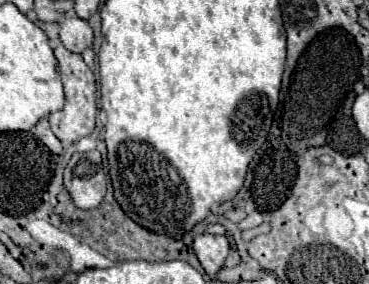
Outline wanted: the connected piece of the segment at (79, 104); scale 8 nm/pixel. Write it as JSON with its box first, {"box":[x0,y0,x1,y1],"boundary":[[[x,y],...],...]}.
{"box":[49,45,97,143],"boundary":[[[59,45],[55,49],[55,57],[59,61],[59,73],[63,79],[65,87],[65,107],[61,111],[55,111],[49,115],[51,131],[63,141],[63,143],[75,143],[81,137],[89,135],[95,129],[95,113],[97,113],[97,101],[95,101],[95,75],[93,71],[85,65],[83,57],[79,53],[73,53]]]}

